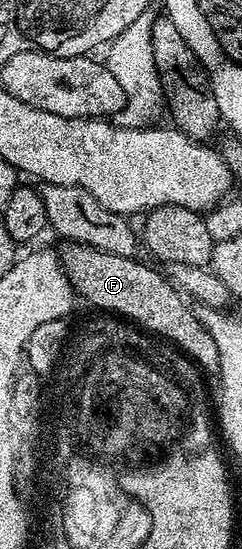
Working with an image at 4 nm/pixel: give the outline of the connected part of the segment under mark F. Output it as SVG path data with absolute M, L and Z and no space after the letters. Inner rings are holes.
M67 244L64 245L64 250L61 250L61 261L63 263L63 270L67 273L67 278L71 282L71 288L75 291L76 295L80 299L83 298L87 302L92 302L93 305L96 306L96 311L99 312L106 312L108 315L111 316L118 316L120 319L126 320L128 323L134 324L136 327L142 328L146 333L162 340L165 342L170 342L172 346L175 347L176 350L183 351L184 354L187 355L188 358L191 359L192 362L195 363L196 366L199 367L200 371L204 375L207 376L215 376L219 373L219 353L217 352L217 344L213 341L213 336L209 336L209 332L207 329L203 327L203 320L202 317L198 313L194 314L191 311L191 306L186 297L181 293L178 286L175 285L174 282L171 281L170 278L167 277L166 273L162 269L154 270L151 266L146 266L145 263L139 262L140 259L138 257L133 258L126 258L125 256L117 256L116 254L110 254L109 252L101 252L97 248L93 248L92 246L81 246L78 244Z

